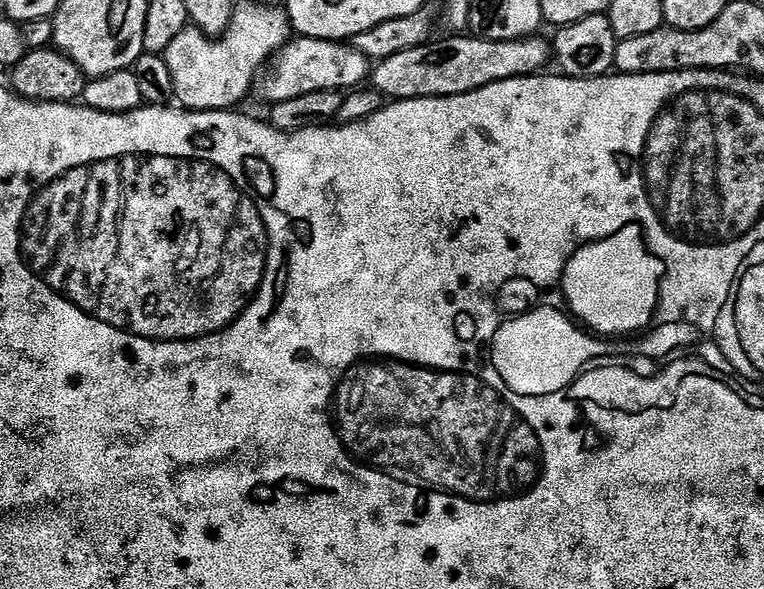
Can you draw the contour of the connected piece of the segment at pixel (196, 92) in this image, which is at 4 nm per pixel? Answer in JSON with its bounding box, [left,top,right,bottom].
[162,3,290,112]

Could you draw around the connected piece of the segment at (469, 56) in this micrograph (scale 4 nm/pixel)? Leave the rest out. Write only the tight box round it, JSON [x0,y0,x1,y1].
[370,34,550,101]

